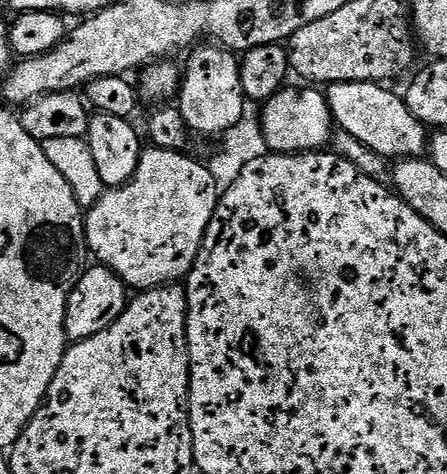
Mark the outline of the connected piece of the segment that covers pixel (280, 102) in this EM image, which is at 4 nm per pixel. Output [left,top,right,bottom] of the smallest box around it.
[260,86,334,153]

